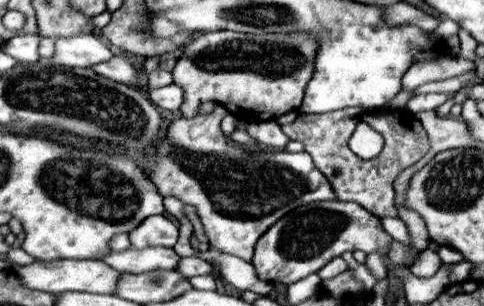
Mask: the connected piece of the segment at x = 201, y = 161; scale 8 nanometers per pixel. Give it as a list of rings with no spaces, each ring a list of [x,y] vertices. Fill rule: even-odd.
[[[214,105],[212,113],[196,115],[194,119],[176,119],[170,127],[166,137],[156,141],[152,147],[154,153],[140,157],[144,171],[150,175],[152,183],[158,187],[162,197],[176,197],[182,203],[194,205],[200,221],[204,225],[204,233],[210,241],[210,247],[218,249],[220,253],[236,255],[244,261],[252,261],[256,241],[284,215],[294,211],[296,207],[316,203],[316,201],[334,201],[336,193],[330,181],[318,171],[312,163],[308,153],[246,153],[238,145],[228,143],[226,135],[220,129],[222,119],[228,115],[228,109],[222,105]]]

